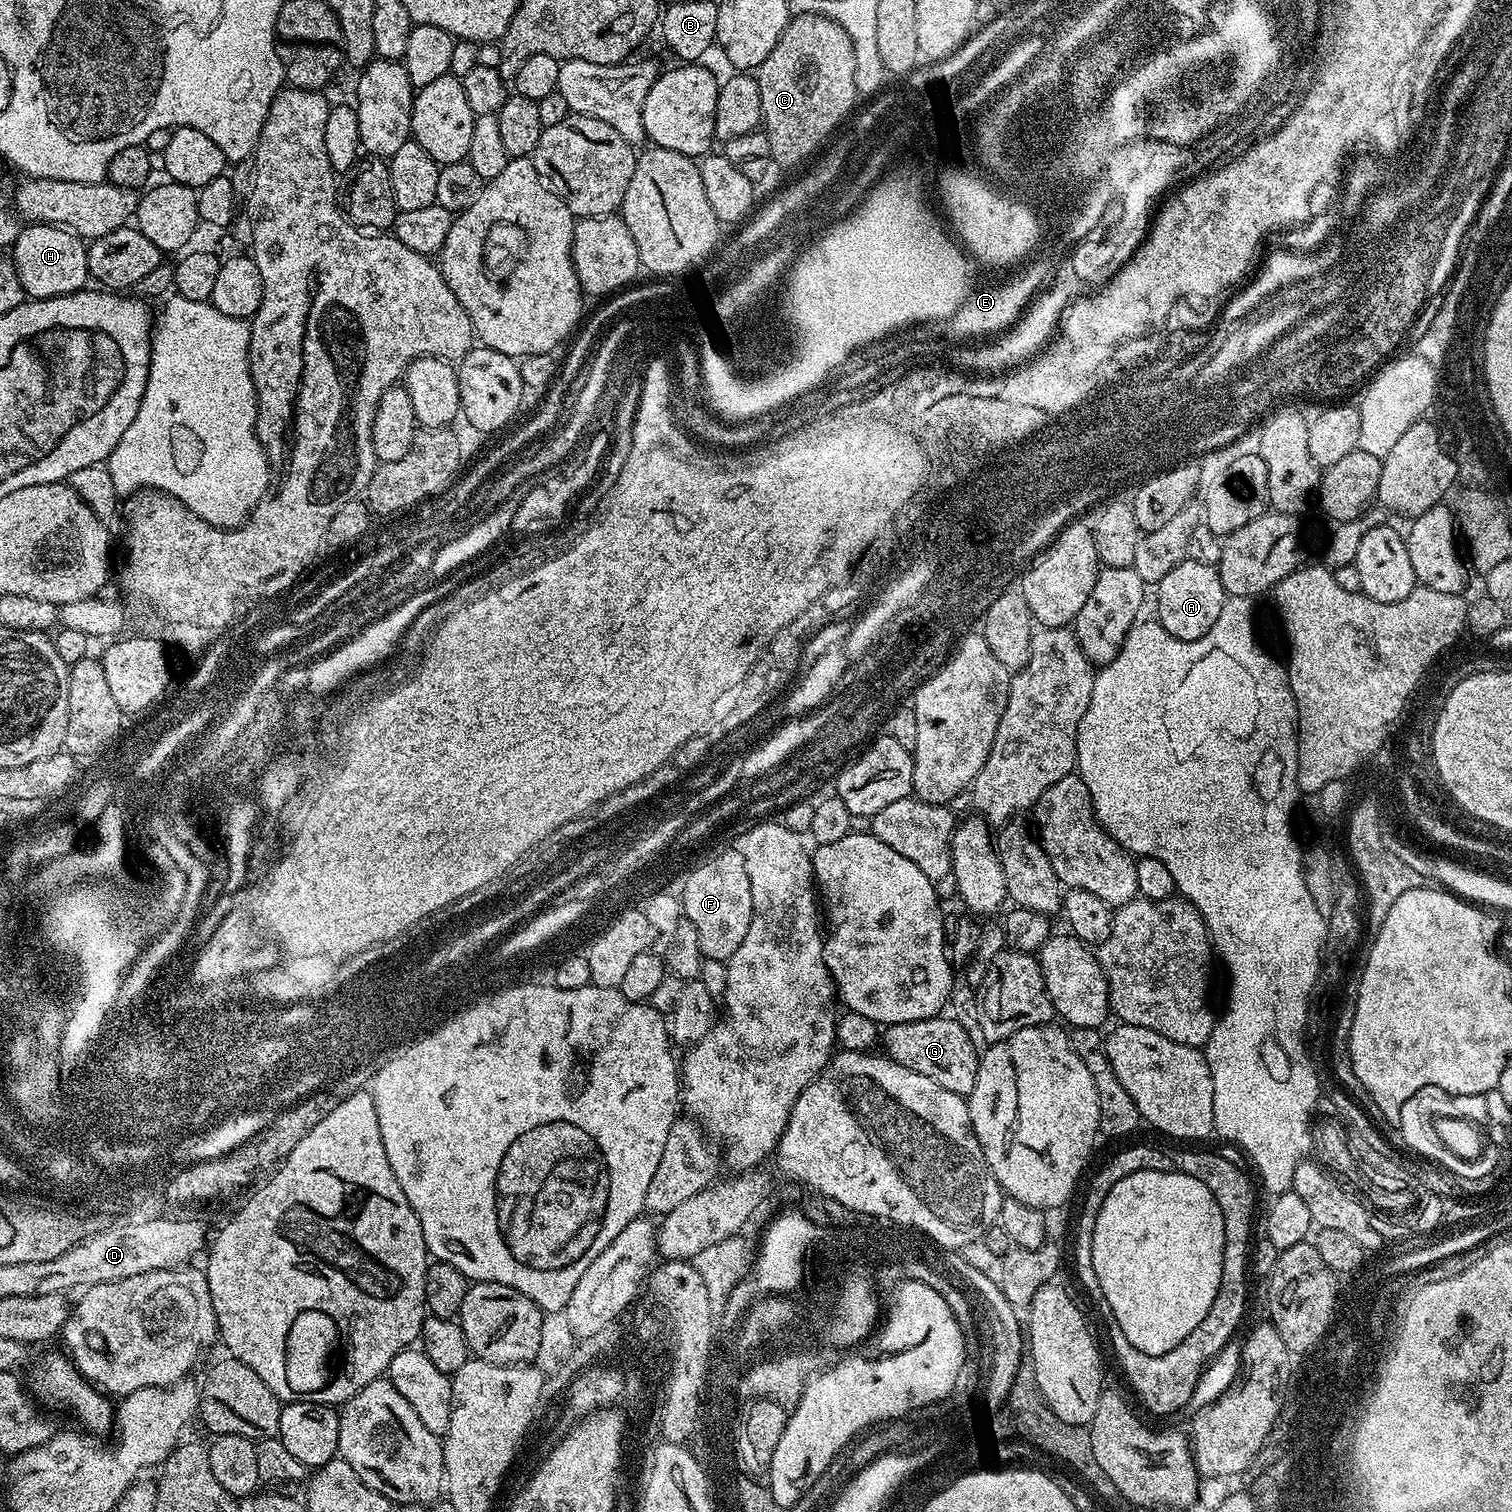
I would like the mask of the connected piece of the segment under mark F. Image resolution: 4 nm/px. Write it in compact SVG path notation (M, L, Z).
M729 848L727 855L713 859L712 864L687 869L688 876L682 880L684 887L683 919L694 922L698 930L698 946L705 959L727 961L742 946L746 930L752 921L752 895L748 877L745 876L746 863L740 864L740 857Z

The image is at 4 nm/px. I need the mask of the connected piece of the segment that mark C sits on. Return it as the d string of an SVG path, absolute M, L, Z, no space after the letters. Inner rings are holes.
M806 12L800 16L793 15L789 19L786 30L782 30L782 38L778 38L774 50L770 50L770 54L766 54L766 62L760 64L758 79L760 81L760 93L762 94L762 130L770 142L770 154L772 155L773 161L777 165L781 164L784 168L792 168L795 164L802 163L803 160L805 162L811 161L827 145L833 133L839 129L836 127L849 115L848 120L857 107L857 105L855 106L856 100L858 100L858 93L855 86L855 56L851 38L834 21L818 13Z

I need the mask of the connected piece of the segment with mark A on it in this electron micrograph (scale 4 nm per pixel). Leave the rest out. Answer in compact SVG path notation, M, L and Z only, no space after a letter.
M1185 558L1166 578L1155 585L1156 613L1155 619L1179 640L1197 640L1202 638L1218 622L1218 614L1222 614L1222 606L1226 599L1223 584L1220 581L1215 563L1203 564L1200 560Z

